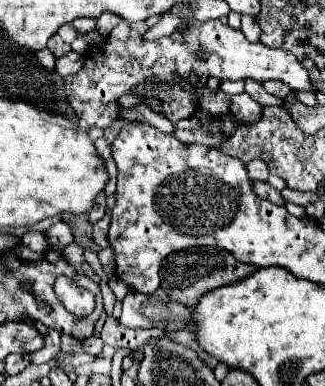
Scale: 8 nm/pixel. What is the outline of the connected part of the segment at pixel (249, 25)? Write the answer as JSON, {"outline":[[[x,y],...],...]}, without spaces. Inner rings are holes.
{"outline":[[[242,17],[242,31],[244,31],[244,35],[246,35],[250,41],[258,41],[260,27],[258,27],[258,23],[256,23],[254,17]]]}

